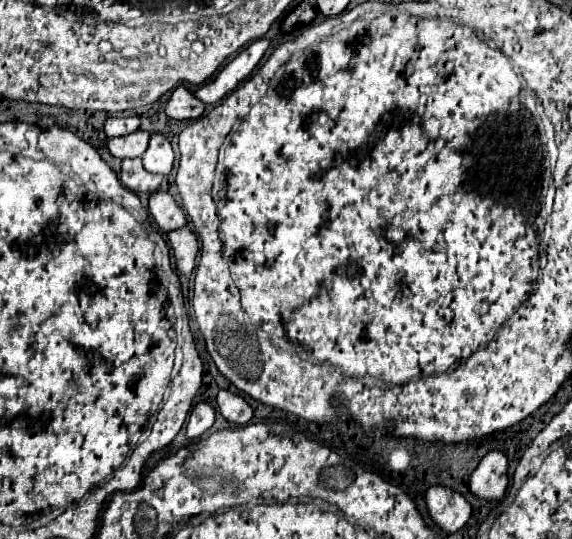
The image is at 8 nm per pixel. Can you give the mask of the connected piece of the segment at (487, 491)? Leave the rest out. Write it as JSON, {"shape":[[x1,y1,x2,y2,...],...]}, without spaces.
{"shape":[[501,451,487,453,469,479,469,491,483,501,499,501,507,489,507,457]]}

